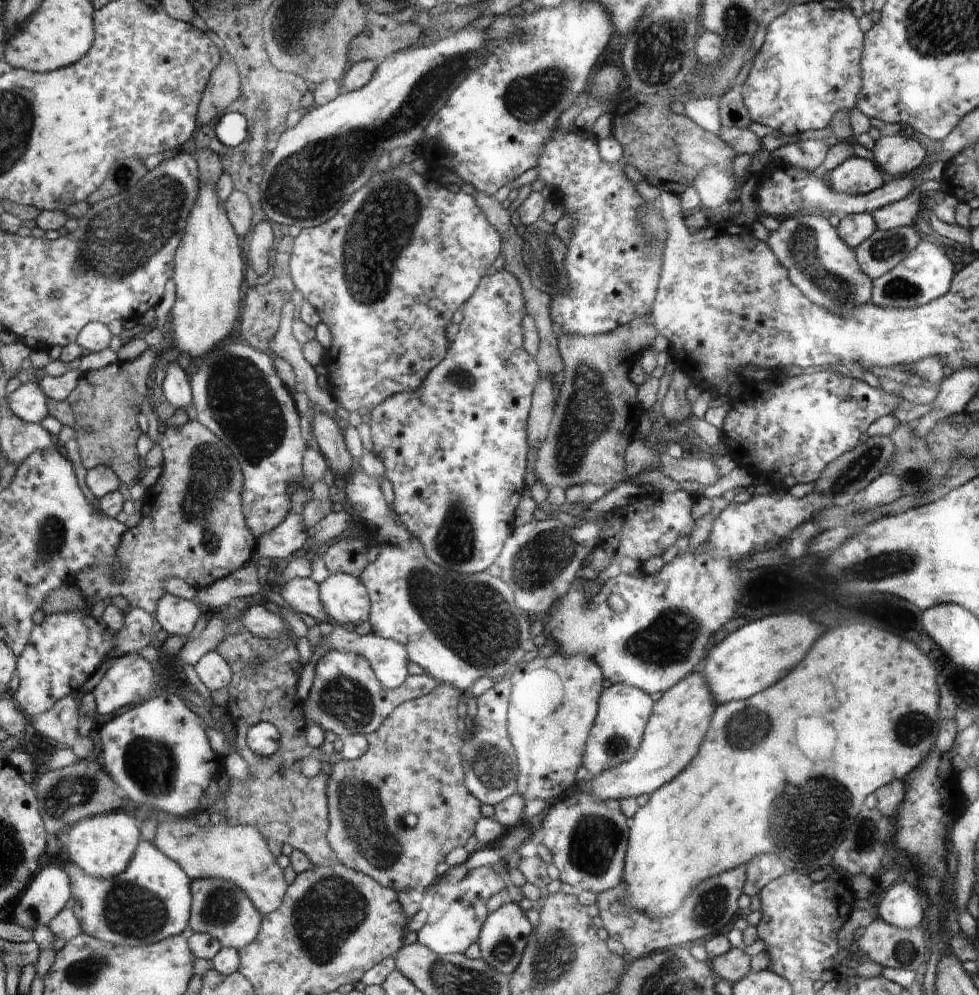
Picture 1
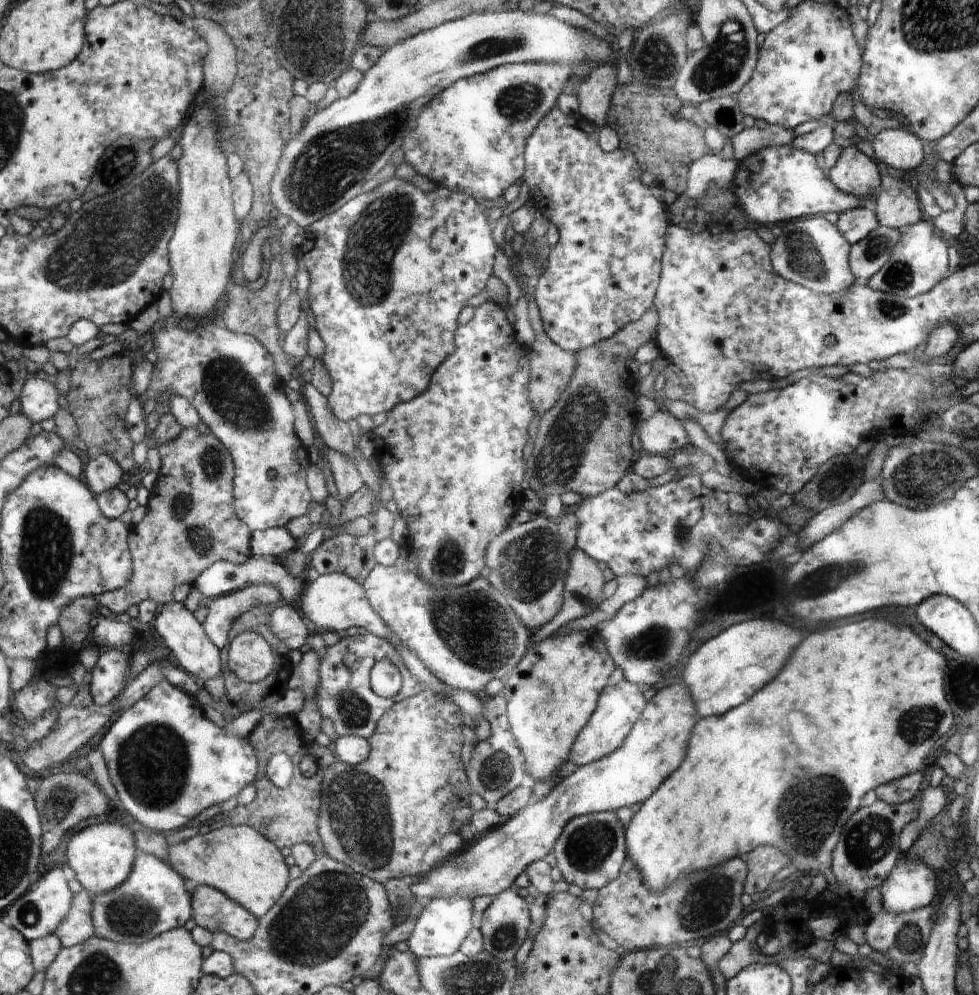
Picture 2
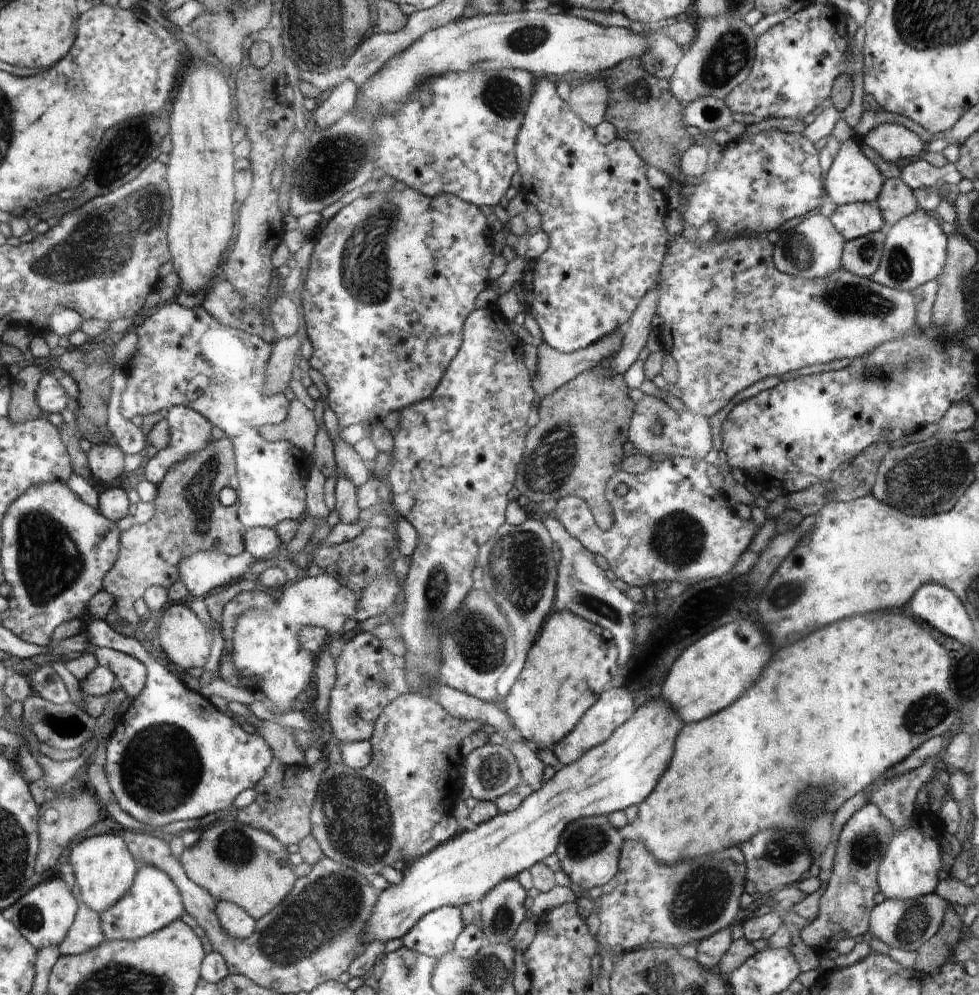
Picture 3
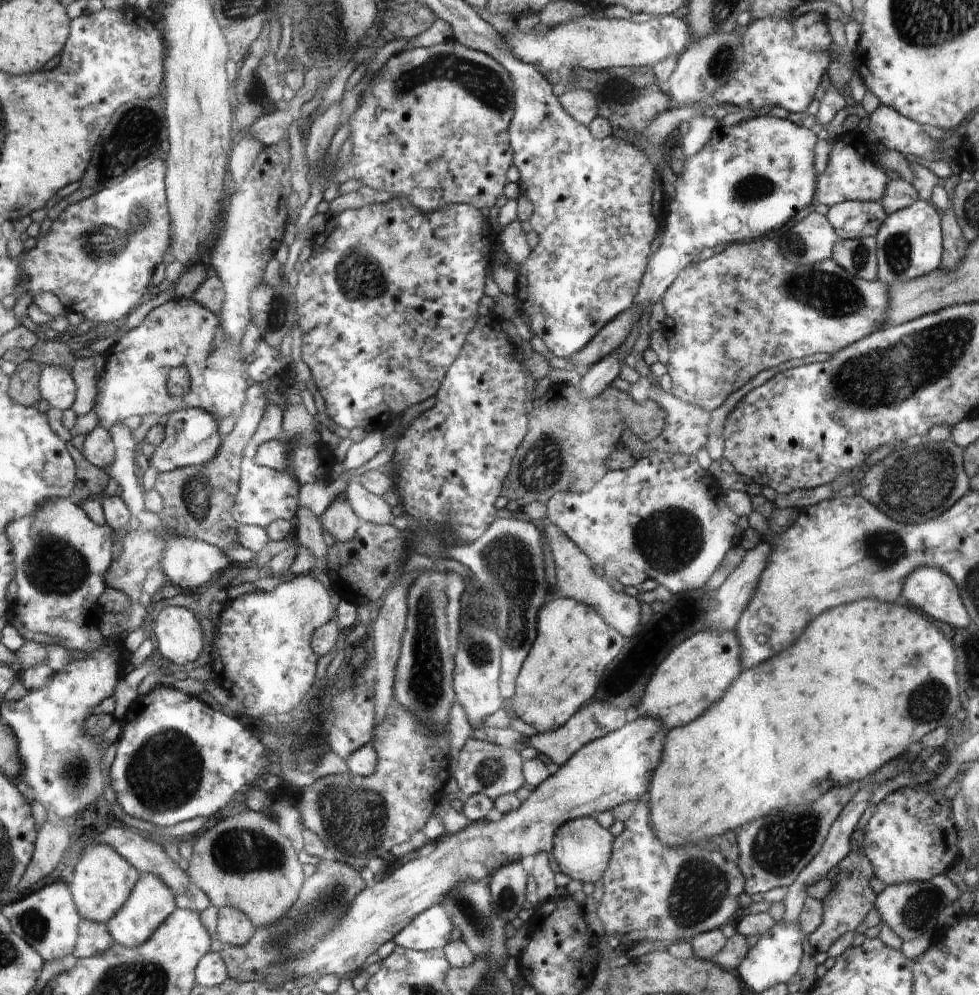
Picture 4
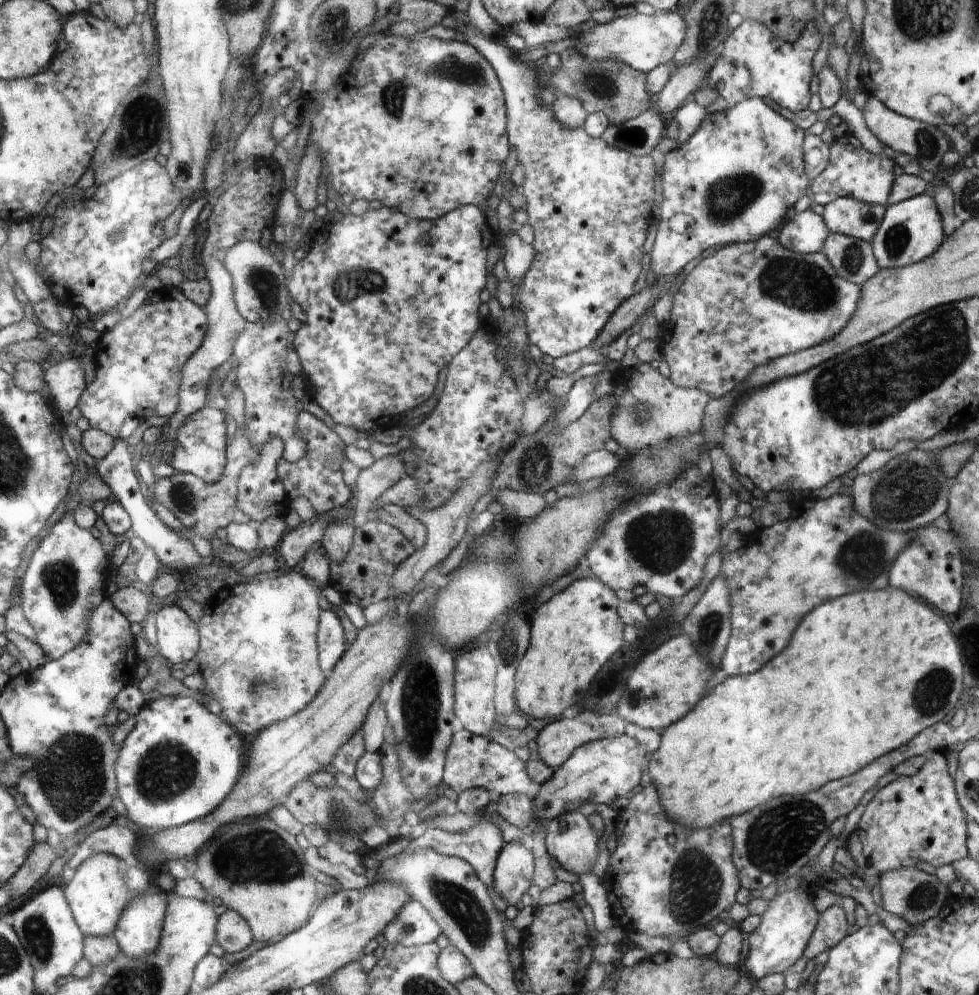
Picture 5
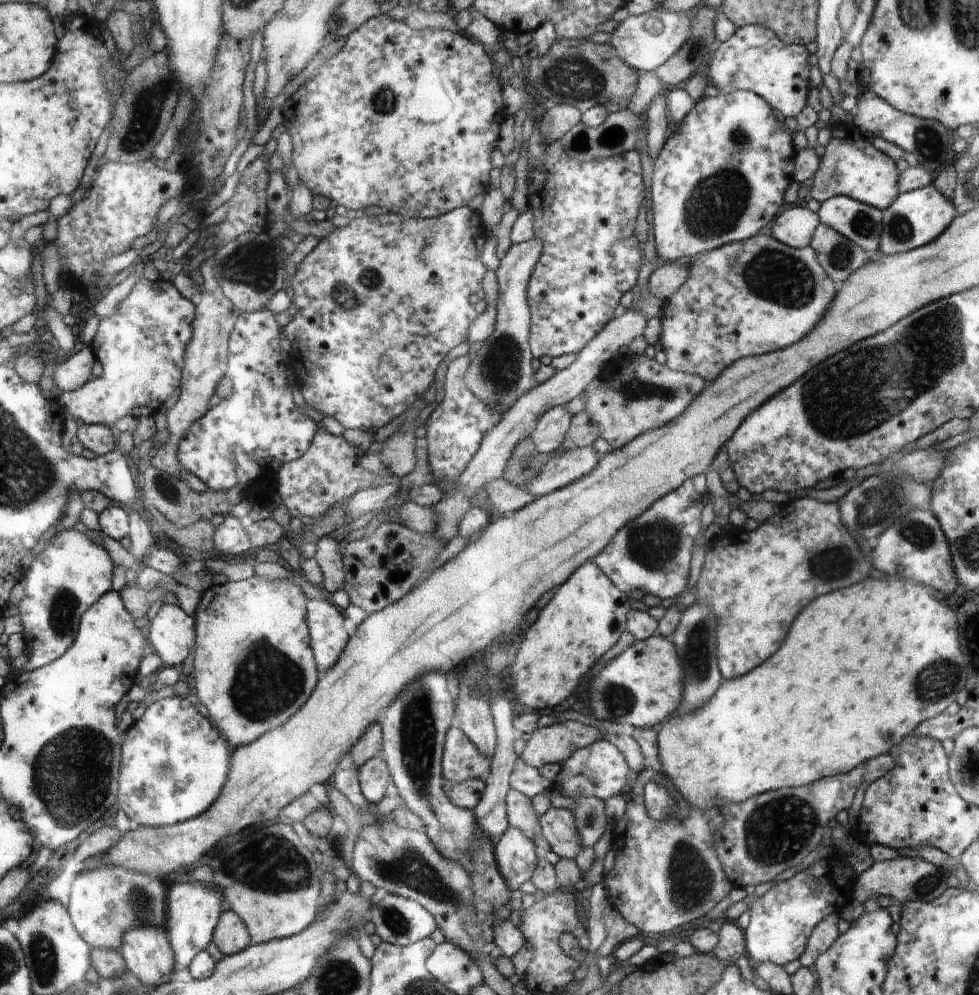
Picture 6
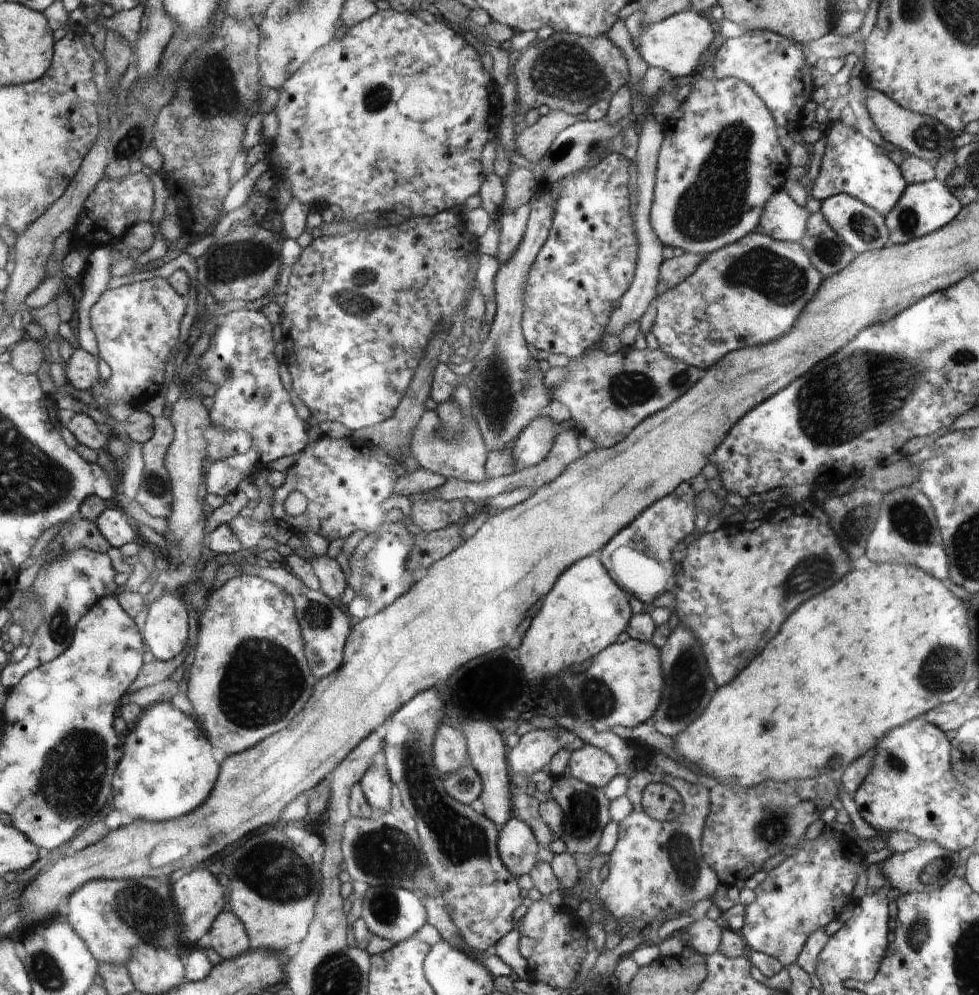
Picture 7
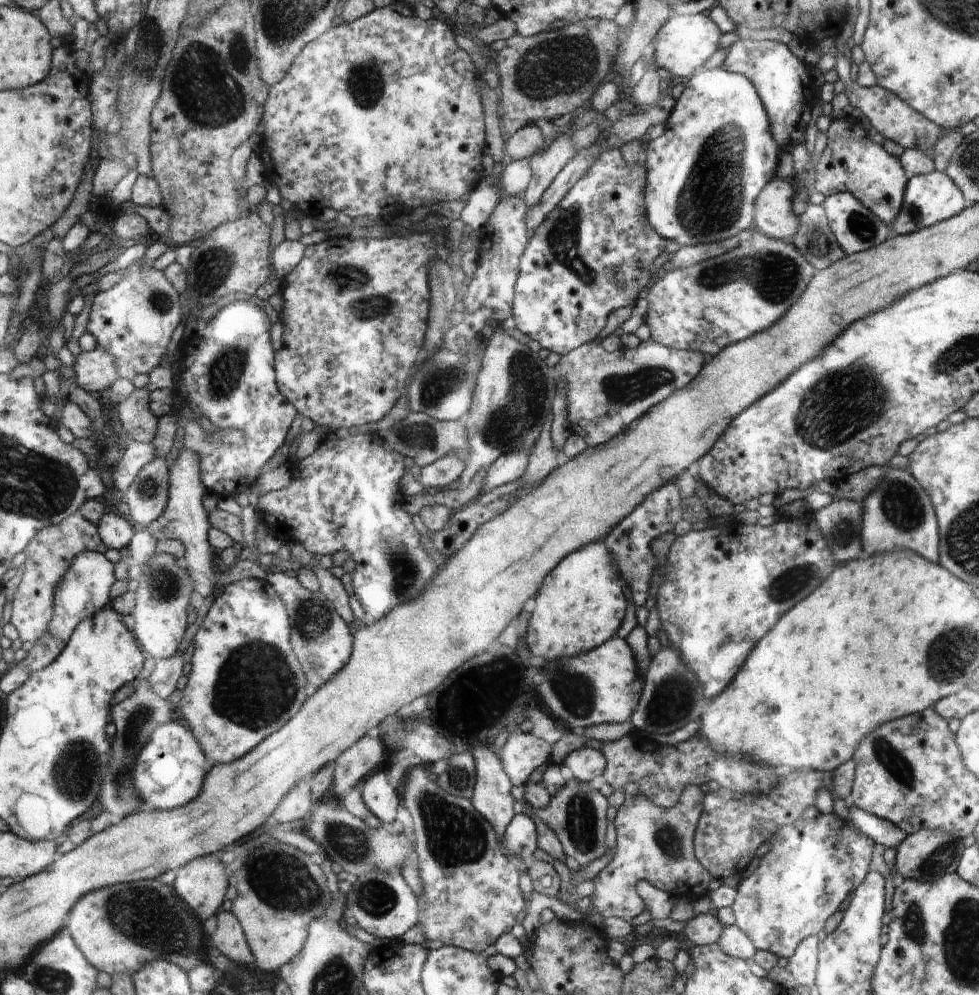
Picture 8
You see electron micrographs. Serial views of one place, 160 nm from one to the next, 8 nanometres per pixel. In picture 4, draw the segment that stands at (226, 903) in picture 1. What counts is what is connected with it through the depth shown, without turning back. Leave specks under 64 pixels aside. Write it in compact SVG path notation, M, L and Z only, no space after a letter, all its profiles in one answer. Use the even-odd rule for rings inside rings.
M222 907L217 914L217 940L230 946L245 947L257 933L249 916L232 907Z

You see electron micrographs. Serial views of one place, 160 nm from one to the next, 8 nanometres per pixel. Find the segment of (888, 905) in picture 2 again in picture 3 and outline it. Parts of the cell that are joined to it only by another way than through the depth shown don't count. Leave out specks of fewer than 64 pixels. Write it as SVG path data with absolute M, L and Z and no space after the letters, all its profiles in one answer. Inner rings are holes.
M935 811L914 812L910 818L910 824L906 830L896 830L894 828L894 837L886 848L883 860L879 860L877 869L877 882L879 891L884 893L886 898L895 900L918 899L919 896L934 893L939 882L939 872L942 869L942 845L941 842L947 835L946 824Z

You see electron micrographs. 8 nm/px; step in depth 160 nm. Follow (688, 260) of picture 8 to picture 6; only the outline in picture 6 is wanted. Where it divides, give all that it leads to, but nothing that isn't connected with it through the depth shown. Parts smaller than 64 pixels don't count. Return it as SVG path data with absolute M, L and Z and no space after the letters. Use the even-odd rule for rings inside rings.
M665 263L650 273L647 280L647 291L667 303L669 298L685 284L688 276L688 264Z

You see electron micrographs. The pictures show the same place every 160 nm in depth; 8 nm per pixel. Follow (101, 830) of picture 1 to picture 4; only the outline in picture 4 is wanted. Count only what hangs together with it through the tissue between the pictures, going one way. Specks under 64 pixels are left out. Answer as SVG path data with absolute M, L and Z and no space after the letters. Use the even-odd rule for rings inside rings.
M106 844L89 845L80 854L80 859L76 861L68 880L70 890L73 891L73 902L81 919L108 924L130 897L134 884L138 882L138 872L132 863Z

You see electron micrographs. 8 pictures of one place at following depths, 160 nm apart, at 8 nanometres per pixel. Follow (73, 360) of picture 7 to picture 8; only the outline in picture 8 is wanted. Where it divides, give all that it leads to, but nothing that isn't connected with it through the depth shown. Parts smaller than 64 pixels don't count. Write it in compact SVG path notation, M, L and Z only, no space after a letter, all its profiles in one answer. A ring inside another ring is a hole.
M96 347L92 351L84 351L77 356L73 366L74 382L88 392L102 392L111 388L119 372L111 352Z

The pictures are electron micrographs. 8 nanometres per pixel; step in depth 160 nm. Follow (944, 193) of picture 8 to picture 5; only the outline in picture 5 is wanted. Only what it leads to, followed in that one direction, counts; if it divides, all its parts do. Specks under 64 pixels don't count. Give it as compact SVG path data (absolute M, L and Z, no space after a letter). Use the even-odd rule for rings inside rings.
M925 192L887 206L877 234L872 240L873 254L880 269L907 267L934 254L945 237L936 201Z

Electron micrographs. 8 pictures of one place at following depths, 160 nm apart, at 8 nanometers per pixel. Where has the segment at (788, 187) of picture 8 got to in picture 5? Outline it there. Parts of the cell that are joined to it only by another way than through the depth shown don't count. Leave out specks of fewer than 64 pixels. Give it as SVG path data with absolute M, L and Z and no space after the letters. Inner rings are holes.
M812 209L796 212L778 232L778 242L791 251L819 253L830 232L824 219Z

